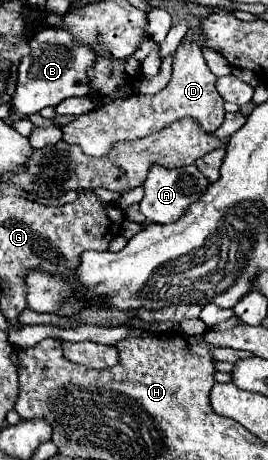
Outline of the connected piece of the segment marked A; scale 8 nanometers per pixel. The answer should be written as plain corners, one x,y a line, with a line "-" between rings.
153,165
143,187
145,187
145,197
139,205
147,223
173,223
183,217
189,205
199,201
199,197
207,191
209,181
195,165
187,165
181,169
165,169
165,167

